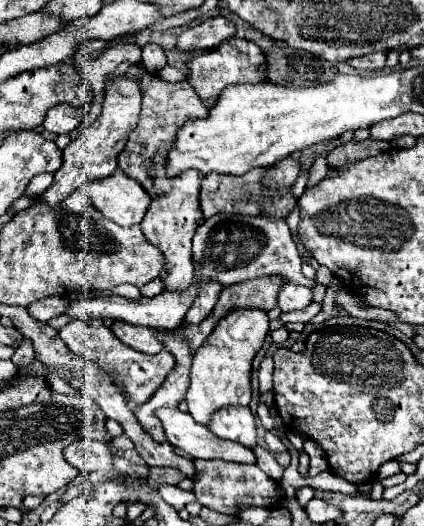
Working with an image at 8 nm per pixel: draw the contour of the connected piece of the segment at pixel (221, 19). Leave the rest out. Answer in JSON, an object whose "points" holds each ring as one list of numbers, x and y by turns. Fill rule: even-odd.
{"points":[[213,16,207,18,201,24,195,24,185,30,183,36,179,36,179,52,191,52,191,50,211,50,219,46,223,40,231,38,235,34,235,24,227,20,225,16]]}

